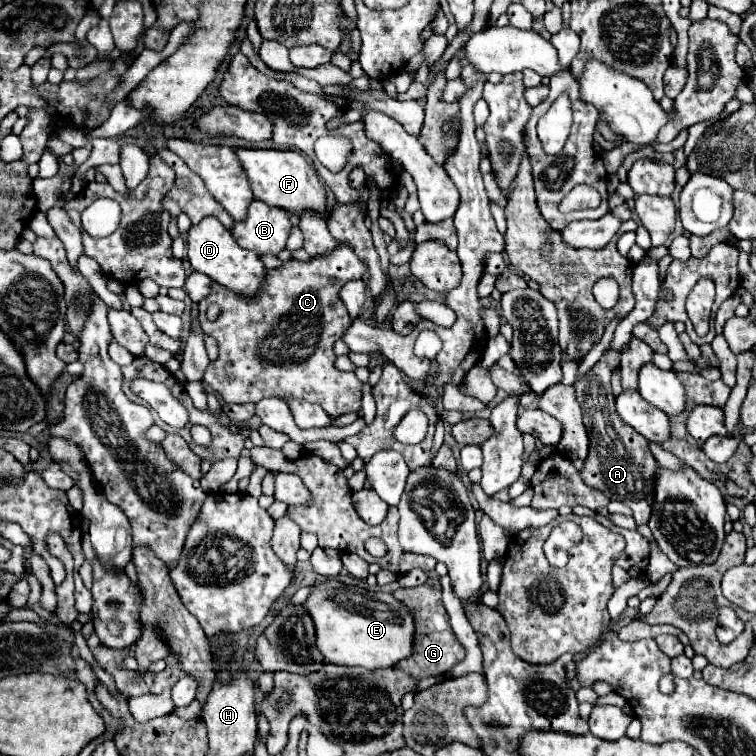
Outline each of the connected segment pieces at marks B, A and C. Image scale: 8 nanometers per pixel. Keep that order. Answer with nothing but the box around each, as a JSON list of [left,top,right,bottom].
[[231,200,291,254],[575,350,657,524],[199,242,367,418]]

